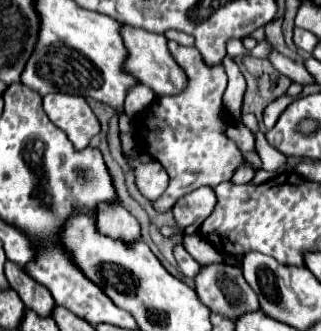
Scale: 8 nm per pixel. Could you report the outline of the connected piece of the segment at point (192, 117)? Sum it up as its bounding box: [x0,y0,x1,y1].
[137,43,245,213]

